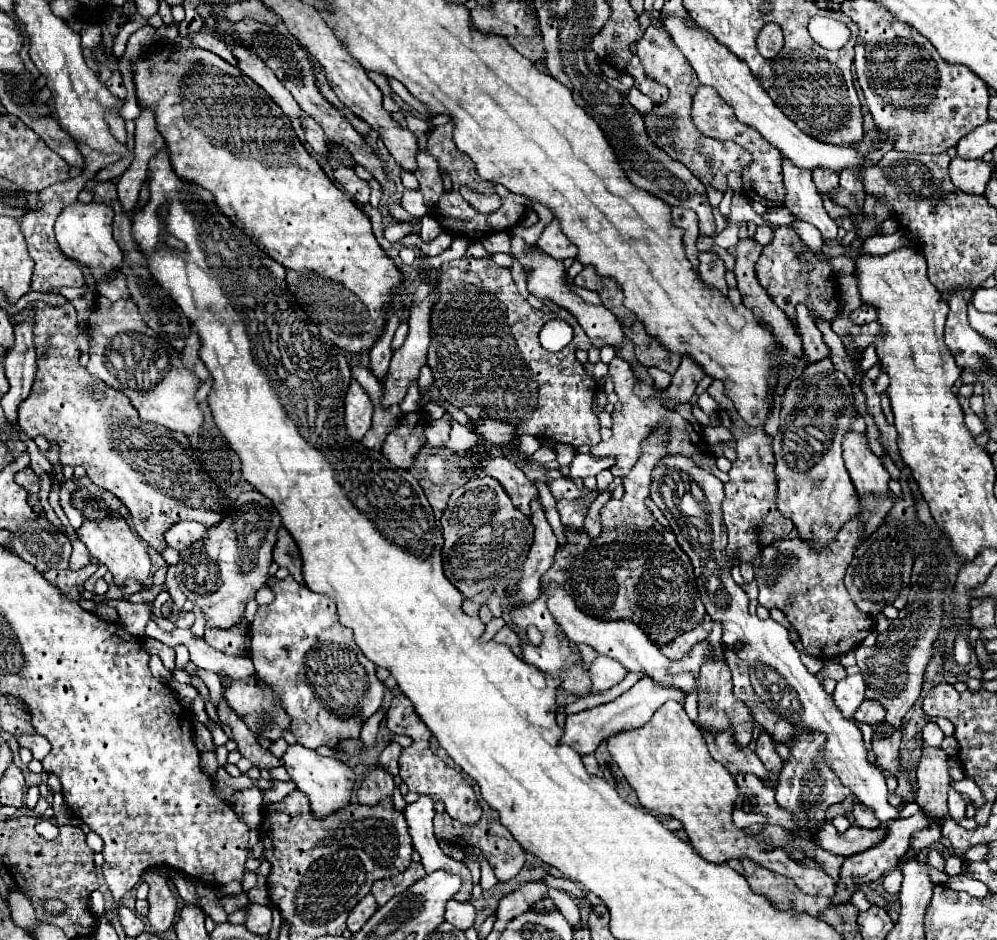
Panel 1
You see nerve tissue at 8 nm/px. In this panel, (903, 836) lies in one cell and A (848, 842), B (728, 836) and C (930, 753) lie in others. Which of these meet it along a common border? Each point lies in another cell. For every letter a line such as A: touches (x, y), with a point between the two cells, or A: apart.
A: touches (868, 847)
B: touches (835, 888)
C: touches (925, 814)

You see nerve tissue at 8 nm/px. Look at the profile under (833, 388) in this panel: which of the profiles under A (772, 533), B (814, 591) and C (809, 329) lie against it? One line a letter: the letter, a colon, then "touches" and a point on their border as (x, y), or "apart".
A: touches (786, 517)
B: touches (830, 543)
C: touches (819, 360)

